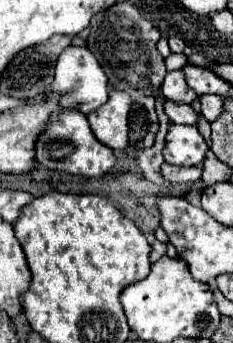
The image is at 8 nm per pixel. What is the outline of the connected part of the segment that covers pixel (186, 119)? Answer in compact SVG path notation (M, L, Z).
M165 100L165 114L169 116L169 120L173 124L197 126L197 122L199 122L199 112L191 104L179 104L179 102Z

